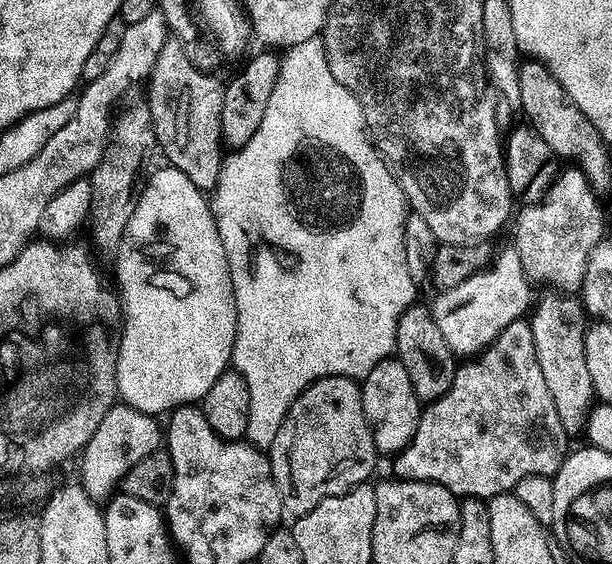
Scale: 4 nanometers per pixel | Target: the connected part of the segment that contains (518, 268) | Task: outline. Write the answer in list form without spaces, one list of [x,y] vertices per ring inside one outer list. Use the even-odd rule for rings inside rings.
[[[513,246],[497,253],[493,262],[472,274],[458,286],[437,293],[429,310],[434,316],[444,342],[453,350],[455,357],[473,358],[485,350],[512,322],[523,319],[531,311],[528,272],[522,268],[521,256]]]

